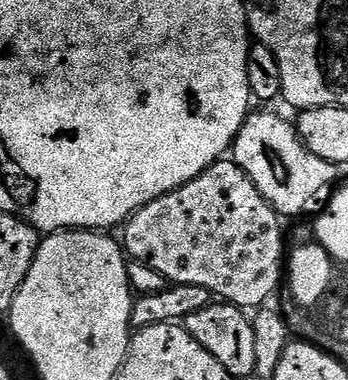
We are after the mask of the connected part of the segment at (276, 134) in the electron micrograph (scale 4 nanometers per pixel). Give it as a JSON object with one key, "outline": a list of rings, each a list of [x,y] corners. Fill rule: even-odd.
{"outline":[[[252,112],[235,136],[233,160],[247,172],[249,179],[253,179],[263,198],[274,207],[276,213],[284,218],[297,216],[310,203],[311,177],[318,175],[320,166],[313,163],[311,152],[303,146],[292,122],[290,125],[282,121],[275,113]]]}

